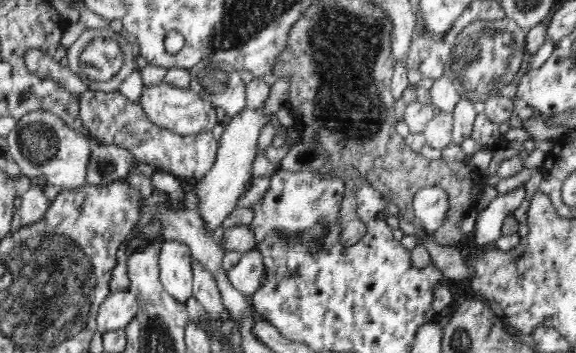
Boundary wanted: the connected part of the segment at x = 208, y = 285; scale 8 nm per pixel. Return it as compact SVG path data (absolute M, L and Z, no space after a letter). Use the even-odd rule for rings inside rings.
M193 260L193 276L192 296L203 306L207 315L212 320L230 320L215 278L196 260Z

